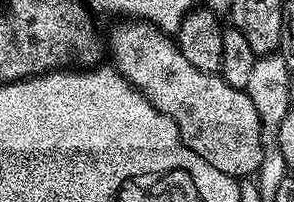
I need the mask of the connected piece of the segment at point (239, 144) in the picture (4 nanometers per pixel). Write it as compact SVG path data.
M120 21L108 39L108 47L112 50L111 62L117 71L128 80L132 86L138 88L147 99L166 117L170 117L180 127L180 140L187 145L202 161L210 161L214 169L231 175L240 181L245 177L257 174L262 165L262 137L260 136L260 121L254 104L250 101L246 91L239 91L216 73L202 73L202 69L194 69L186 57L182 57L179 47L165 32L143 21Z

